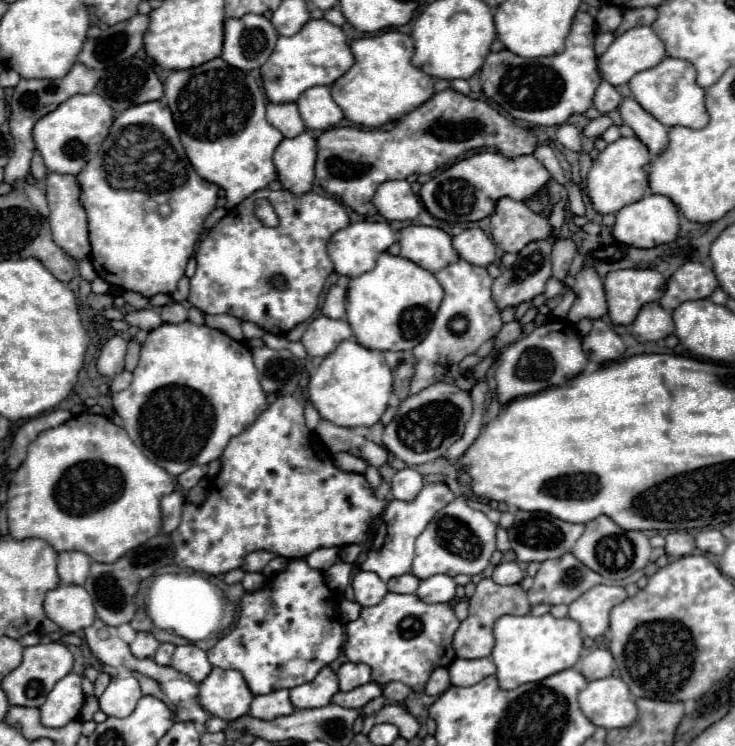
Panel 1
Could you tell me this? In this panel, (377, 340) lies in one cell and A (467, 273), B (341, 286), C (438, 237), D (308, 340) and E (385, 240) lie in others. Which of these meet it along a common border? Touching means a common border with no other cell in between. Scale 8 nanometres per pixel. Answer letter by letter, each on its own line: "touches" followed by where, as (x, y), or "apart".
A: touches (436, 311)
B: touches (346, 299)
C: touches (416, 263)
D: touches (350, 326)
E: touches (370, 269)

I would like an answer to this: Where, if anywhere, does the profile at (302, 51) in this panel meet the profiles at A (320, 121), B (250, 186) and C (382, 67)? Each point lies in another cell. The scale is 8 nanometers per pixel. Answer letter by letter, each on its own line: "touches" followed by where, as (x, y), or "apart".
A: touches (312, 87)
B: touches (262, 91)
C: touches (349, 68)

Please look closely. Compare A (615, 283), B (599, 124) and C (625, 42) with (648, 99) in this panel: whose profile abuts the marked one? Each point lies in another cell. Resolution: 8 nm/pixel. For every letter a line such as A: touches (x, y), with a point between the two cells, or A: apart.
A: apart
B: apart
C: touches (645, 70)

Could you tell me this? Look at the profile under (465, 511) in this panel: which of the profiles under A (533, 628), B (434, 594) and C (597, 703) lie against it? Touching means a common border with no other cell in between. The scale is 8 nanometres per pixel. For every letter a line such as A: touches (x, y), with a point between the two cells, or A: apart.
A: apart
B: touches (438, 573)
C: apart

